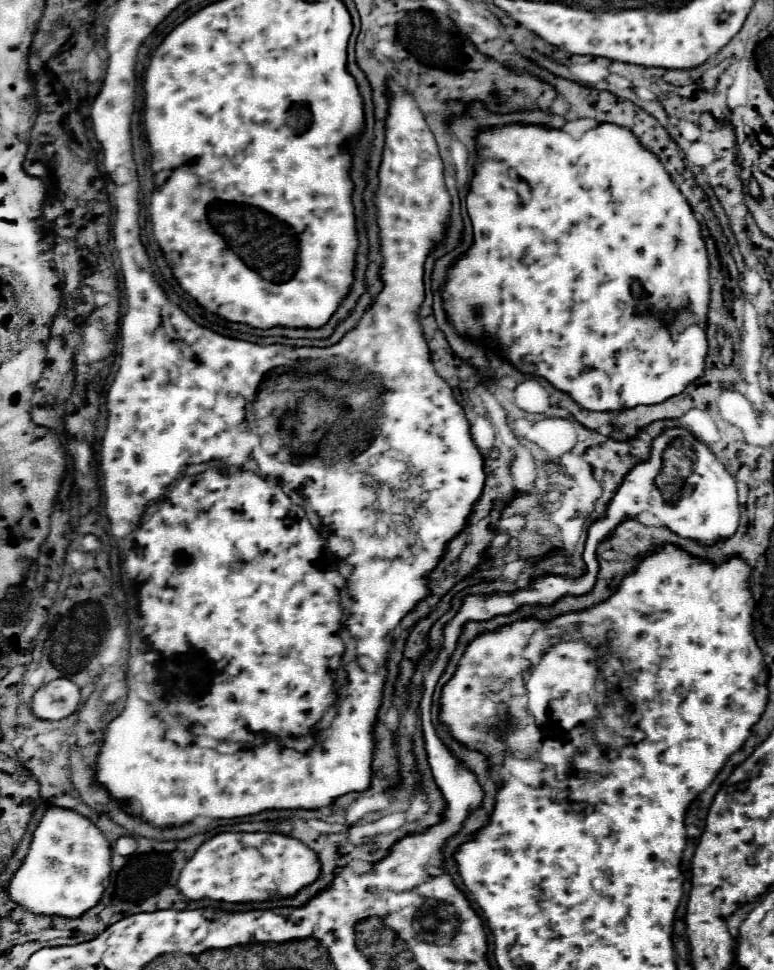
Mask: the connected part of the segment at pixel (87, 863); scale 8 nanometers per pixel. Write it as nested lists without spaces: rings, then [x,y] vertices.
[[[49,806],[37,830],[33,832],[29,854],[21,862],[19,870],[7,882],[7,894],[11,900],[15,900],[15,904],[27,908],[27,912],[35,916],[79,918],[89,908],[95,908],[95,904],[99,904],[99,896],[103,896],[109,880],[111,880],[111,844],[107,842],[105,834],[79,812]]]

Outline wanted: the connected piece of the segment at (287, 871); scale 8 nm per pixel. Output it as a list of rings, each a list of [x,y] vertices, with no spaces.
[[[225,832],[213,836],[195,852],[195,856],[185,864],[177,888],[193,902],[209,898],[245,904],[293,898],[301,888],[313,884],[319,876],[319,856],[297,838],[265,832]]]

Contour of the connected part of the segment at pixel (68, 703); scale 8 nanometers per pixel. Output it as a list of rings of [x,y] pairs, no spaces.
[[[67,678],[53,680],[39,688],[31,700],[31,712],[41,720],[63,720],[79,706],[79,688]]]

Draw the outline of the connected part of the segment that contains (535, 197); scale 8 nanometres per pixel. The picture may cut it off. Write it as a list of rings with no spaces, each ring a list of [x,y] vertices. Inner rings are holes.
[[[599,124],[579,140],[573,140],[563,130],[507,126],[481,132],[477,136],[477,154],[479,164],[467,194],[467,212],[473,220],[475,244],[449,270],[449,280],[443,288],[445,308],[457,332],[469,338],[479,338],[481,334],[493,336],[497,344],[501,344],[505,358],[509,356],[517,370],[543,376],[557,390],[571,394],[571,398],[587,410],[621,412],[623,408],[641,404],[659,404],[677,396],[689,382],[697,380],[703,374],[707,356],[705,324],[710,263],[699,222],[659,158],[645,150],[631,130],[615,124]],[[509,170],[515,170],[517,180],[529,184],[529,202],[525,202],[525,196],[519,196]],[[625,248],[633,248],[633,252],[629,254]],[[633,278],[641,278],[643,288],[649,292],[647,299],[633,296]],[[607,298],[615,300],[607,304]],[[641,310],[649,310],[651,314],[643,312],[647,320],[639,320],[639,328],[647,328],[647,332],[655,332],[655,336],[667,336],[671,330],[671,364],[667,364],[667,376],[659,376],[651,380],[651,384],[643,384],[643,388],[639,388],[639,384],[623,384],[619,372],[615,372],[615,364],[611,364],[611,356],[615,356],[615,336],[619,336]]]

